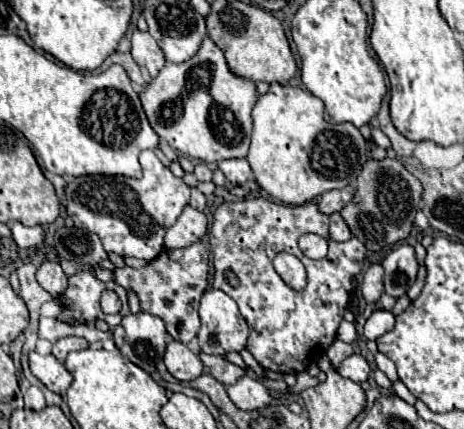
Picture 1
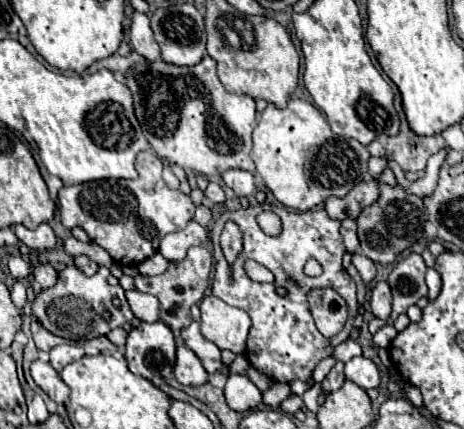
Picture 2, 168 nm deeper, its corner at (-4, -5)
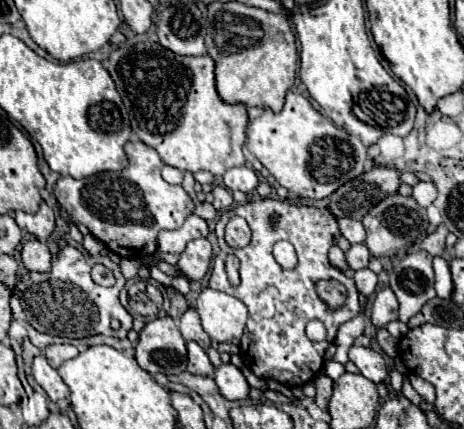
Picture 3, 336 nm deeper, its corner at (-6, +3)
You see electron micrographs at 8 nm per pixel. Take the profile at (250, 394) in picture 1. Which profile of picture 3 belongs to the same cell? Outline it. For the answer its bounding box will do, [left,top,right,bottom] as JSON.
[214,364,250,400]

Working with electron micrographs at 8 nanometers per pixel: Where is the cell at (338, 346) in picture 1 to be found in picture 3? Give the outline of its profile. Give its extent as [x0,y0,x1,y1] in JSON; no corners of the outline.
[314,376,332,412]

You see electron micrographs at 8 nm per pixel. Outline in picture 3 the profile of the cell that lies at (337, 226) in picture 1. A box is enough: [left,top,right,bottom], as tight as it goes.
[338,218,366,244]

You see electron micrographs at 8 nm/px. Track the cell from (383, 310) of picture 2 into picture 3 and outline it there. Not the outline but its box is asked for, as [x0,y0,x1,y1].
[372,288,398,328]

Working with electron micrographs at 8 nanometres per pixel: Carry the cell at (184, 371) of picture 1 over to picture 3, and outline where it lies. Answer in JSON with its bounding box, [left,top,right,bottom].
[186,342,214,376]

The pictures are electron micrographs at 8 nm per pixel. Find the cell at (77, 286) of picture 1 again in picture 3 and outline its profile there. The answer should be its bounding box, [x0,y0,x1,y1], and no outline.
[14,246,132,338]

